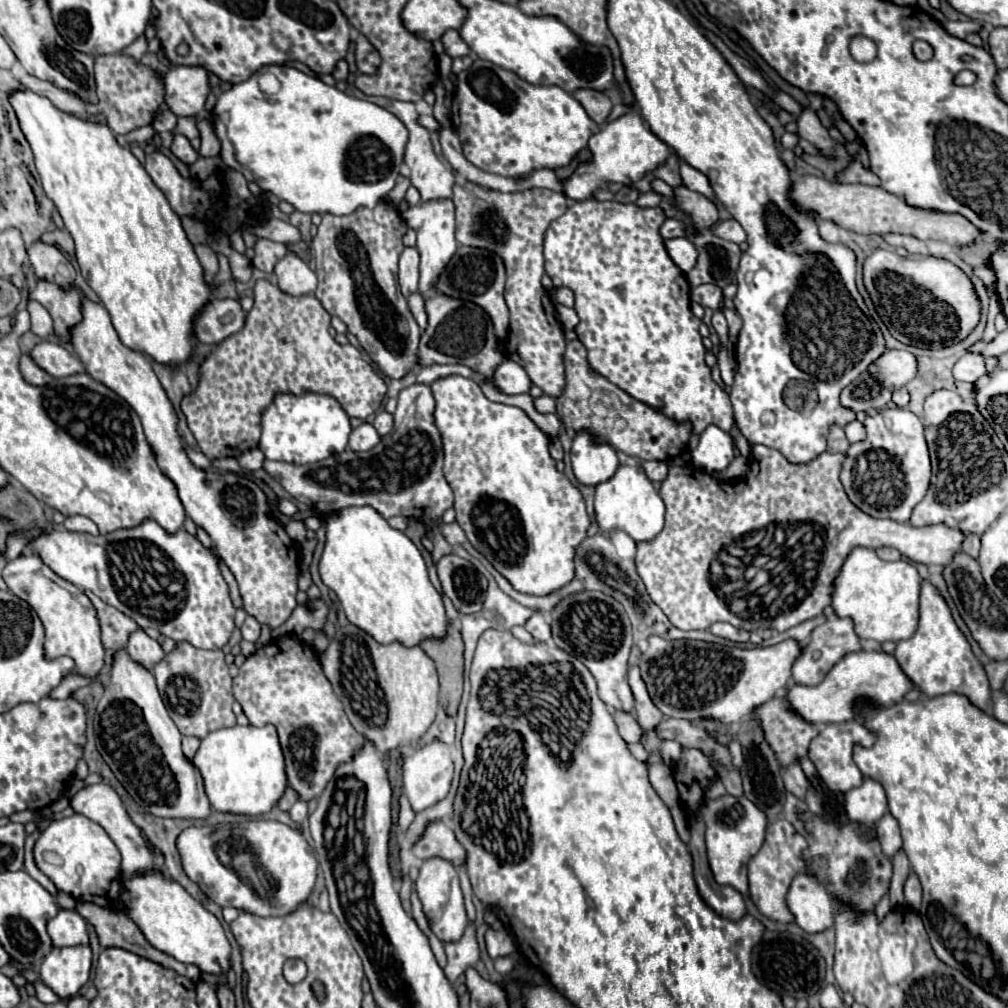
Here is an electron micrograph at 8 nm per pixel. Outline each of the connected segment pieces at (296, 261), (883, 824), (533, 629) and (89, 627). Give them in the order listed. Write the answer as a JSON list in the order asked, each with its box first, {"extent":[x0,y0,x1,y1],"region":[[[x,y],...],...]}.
[{"extent":[275,252,317,296],"region":[[[291,252],[275,264],[275,274],[279,280],[279,288],[291,296],[313,294],[317,288],[315,272]]]},{"extent":[875,812,903,858],"region":[[[885,812],[883,818],[875,824],[875,828],[877,828],[877,838],[881,842],[881,848],[883,848],[885,856],[893,858],[893,854],[897,850],[901,850],[901,844],[903,844],[901,842],[901,834],[899,834],[897,820],[889,812]]]},{"extent":[525,612,551,642],"region":[[[537,612],[533,614],[533,618],[529,618],[529,622],[525,624],[525,628],[531,632],[533,638],[537,638],[539,642],[549,642],[551,640],[551,630],[549,624],[545,622],[545,618]]]},{"extent":[3,554,105,678],"region":[[[27,554],[11,560],[3,568],[3,580],[7,582],[9,590],[17,594],[21,600],[29,602],[31,608],[37,612],[45,626],[45,658],[53,660],[59,656],[69,656],[75,660],[73,674],[85,678],[99,678],[101,668],[105,664],[105,650],[99,636],[97,614],[89,598],[71,582],[59,578],[41,562],[41,558]]]}]

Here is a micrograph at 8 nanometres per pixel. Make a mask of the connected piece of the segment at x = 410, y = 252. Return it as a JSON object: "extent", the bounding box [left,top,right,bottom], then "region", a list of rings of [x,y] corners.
{"extent":[397,248,419,298],"region":[[[405,248],[399,258],[399,274],[397,274],[401,294],[407,298],[409,294],[419,290],[419,254],[415,248]]]}

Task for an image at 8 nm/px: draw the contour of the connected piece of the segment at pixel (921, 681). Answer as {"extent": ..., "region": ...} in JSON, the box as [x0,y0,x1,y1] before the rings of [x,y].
{"extent":[893,582,991,712],"region":[[[923,582],[923,588],[921,588],[917,632],[909,640],[897,642],[893,656],[899,662],[905,676],[915,684],[915,688],[919,688],[923,692],[923,696],[933,698],[939,694],[955,692],[955,694],[967,696],[969,702],[973,706],[977,706],[979,710],[983,710],[983,712],[987,710],[989,698],[991,698],[987,674],[985,674],[981,662],[971,652],[969,642],[965,640],[965,636],[953,622],[951,610],[947,608],[945,600],[937,594],[937,590],[929,582]]]}

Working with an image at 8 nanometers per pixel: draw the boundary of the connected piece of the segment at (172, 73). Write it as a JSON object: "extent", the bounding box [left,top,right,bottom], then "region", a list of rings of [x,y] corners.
{"extent":[165,66,209,116],"region":[[[171,66],[165,74],[165,102],[175,116],[203,112],[209,92],[209,70],[205,66]]]}

